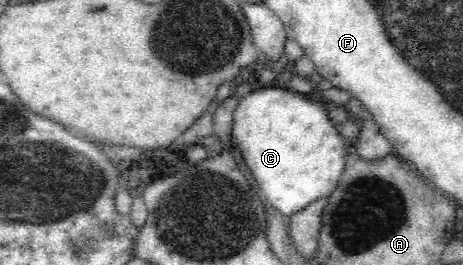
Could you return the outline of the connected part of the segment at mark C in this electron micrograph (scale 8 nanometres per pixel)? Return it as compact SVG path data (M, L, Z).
M272 83L270 88L243 96L234 111L232 134L260 191L284 216L330 196L341 181L347 141L334 128L326 110L306 93L286 92Z

